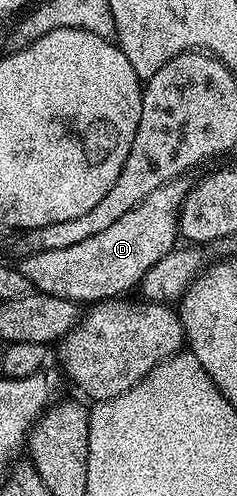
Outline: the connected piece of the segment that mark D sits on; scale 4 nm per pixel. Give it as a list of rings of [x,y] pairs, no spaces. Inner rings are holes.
[[[181,176],[162,184],[162,188],[154,188],[154,192],[150,192],[150,196],[142,200],[142,204],[130,208],[130,212],[126,212],[126,216],[119,218],[115,224],[110,224],[110,228],[90,236],[87,240],[81,240],[71,248],[54,248],[54,252],[27,255],[21,261],[24,263],[19,263],[18,266],[22,276],[30,280],[33,291],[58,296],[62,300],[70,300],[77,304],[116,300],[127,295],[124,294],[127,290],[135,291],[146,272],[150,272],[150,268],[154,268],[154,264],[158,264],[158,260],[166,257],[171,250],[177,249],[180,206],[194,185],[193,179],[190,179],[191,177]]]

